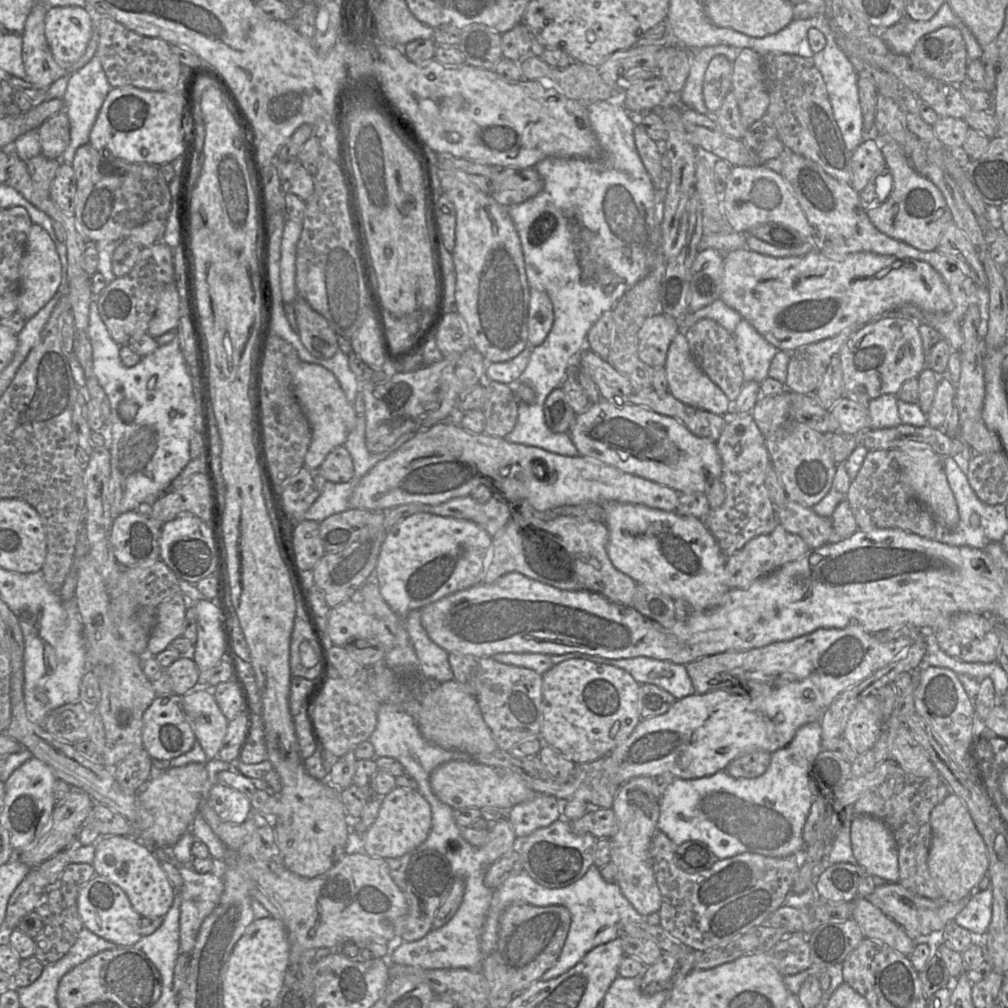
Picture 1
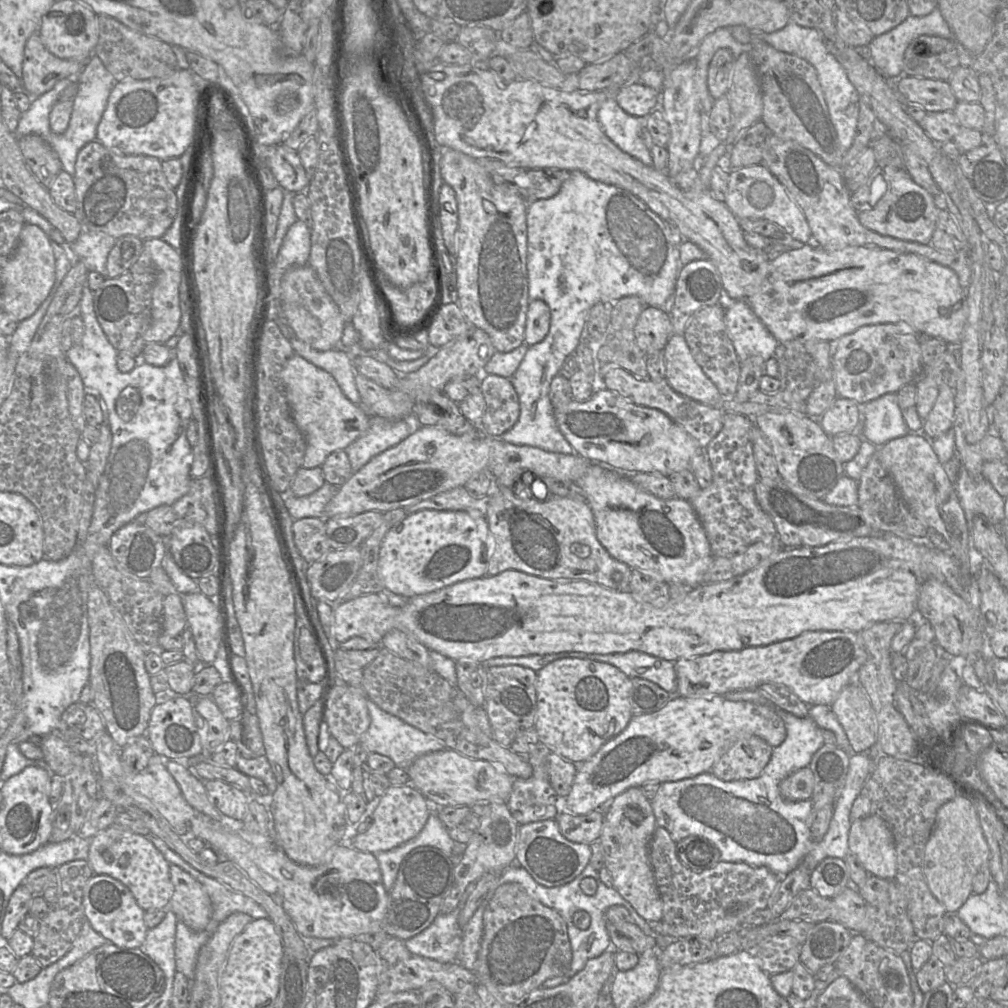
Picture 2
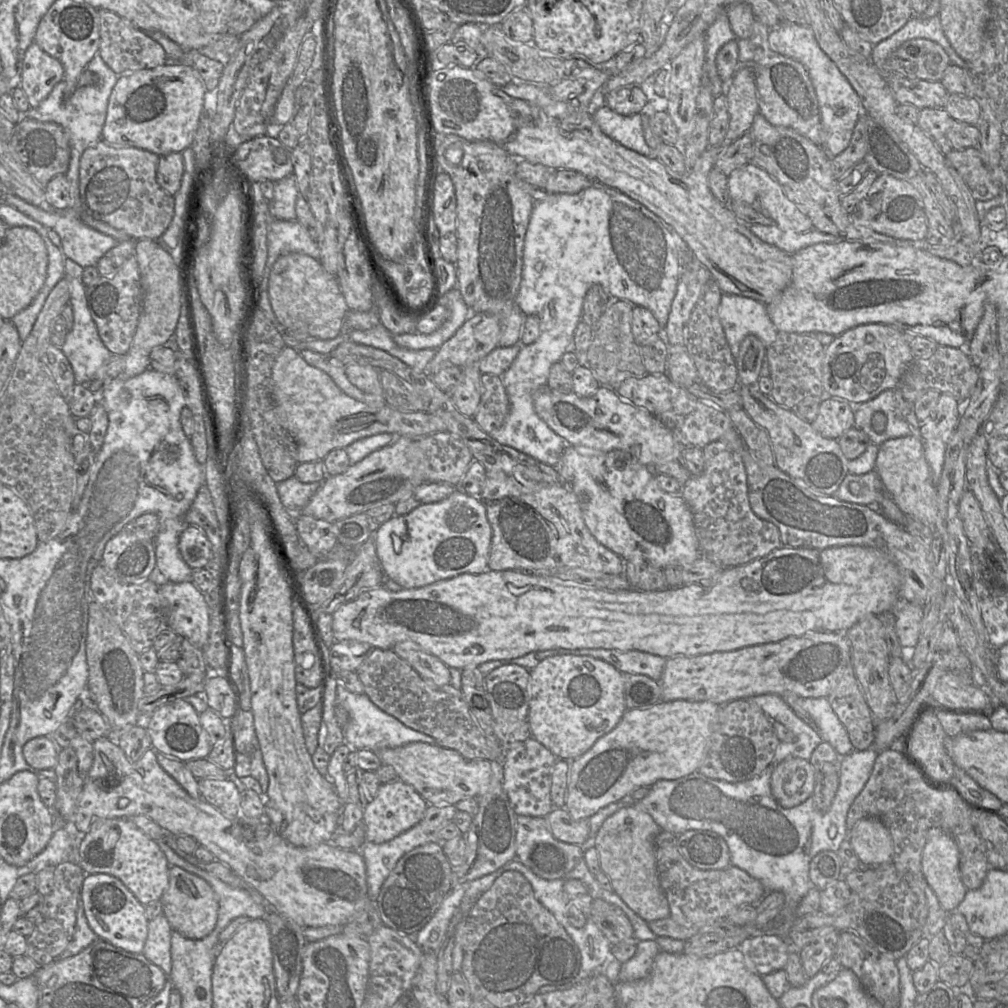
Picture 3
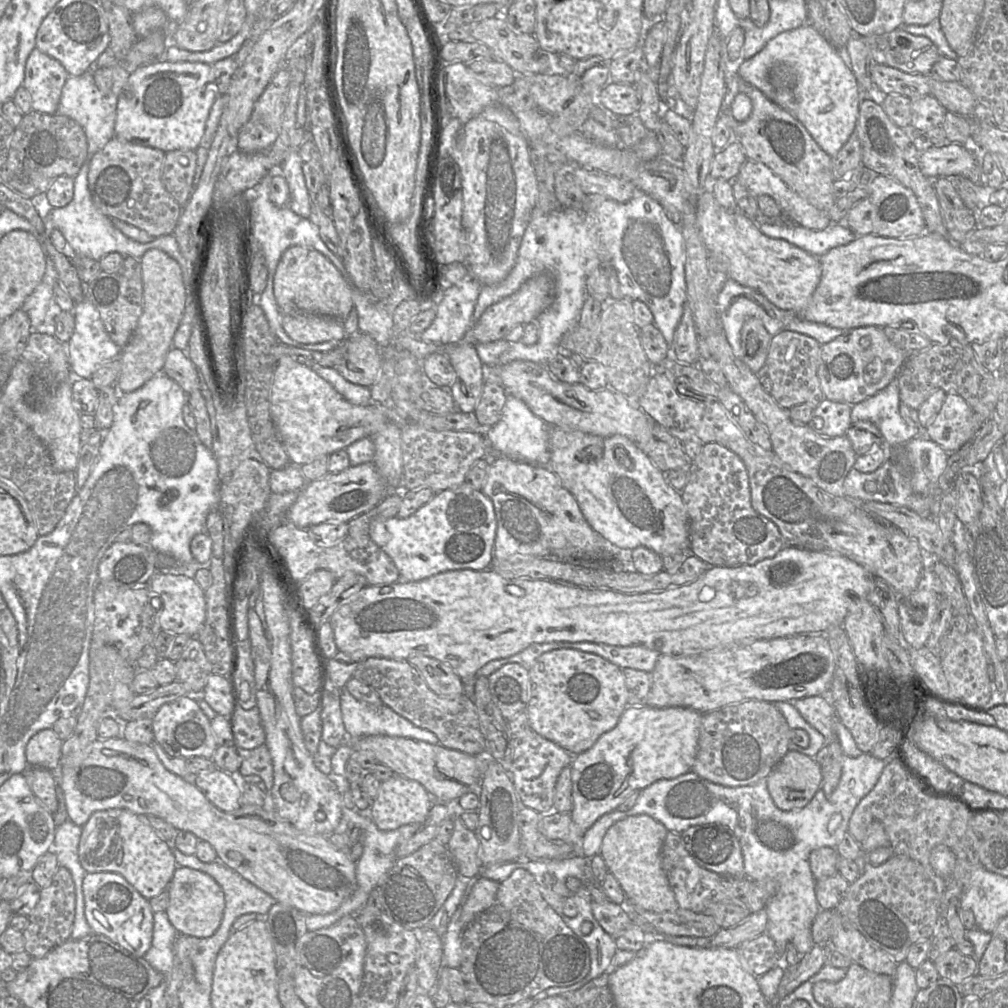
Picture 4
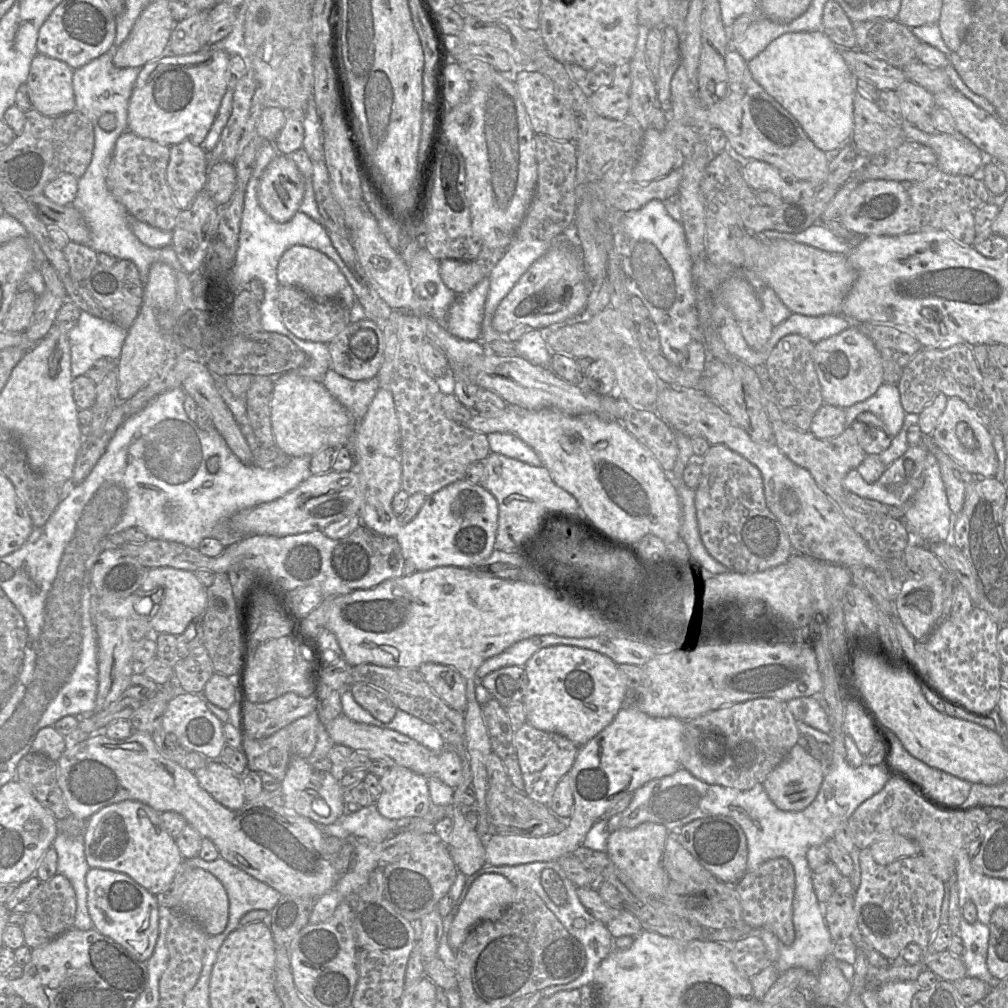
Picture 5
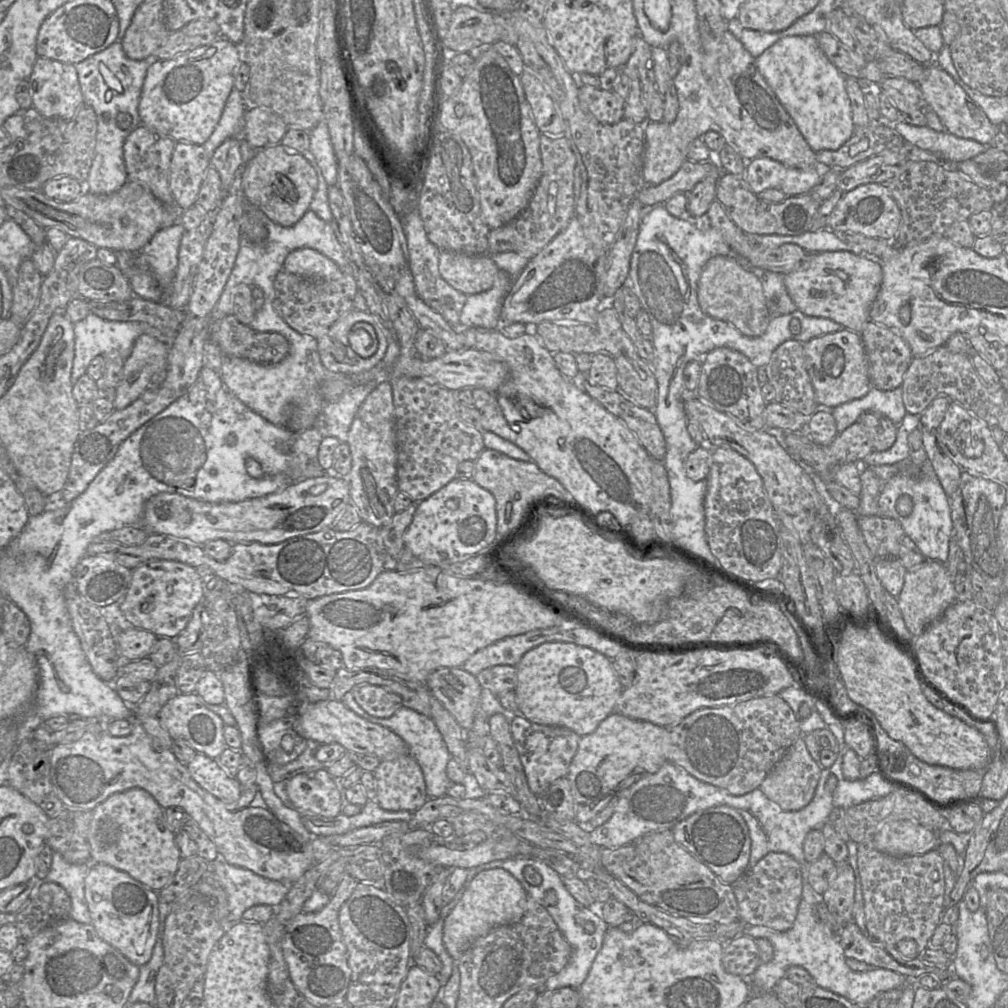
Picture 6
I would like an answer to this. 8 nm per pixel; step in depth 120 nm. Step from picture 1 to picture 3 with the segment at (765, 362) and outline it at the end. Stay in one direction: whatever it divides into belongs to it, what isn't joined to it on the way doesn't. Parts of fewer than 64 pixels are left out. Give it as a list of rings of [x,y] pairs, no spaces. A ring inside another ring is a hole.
[[[723,293],[719,318],[735,359],[746,336],[758,337],[768,348],[778,335],[766,305],[752,298]]]

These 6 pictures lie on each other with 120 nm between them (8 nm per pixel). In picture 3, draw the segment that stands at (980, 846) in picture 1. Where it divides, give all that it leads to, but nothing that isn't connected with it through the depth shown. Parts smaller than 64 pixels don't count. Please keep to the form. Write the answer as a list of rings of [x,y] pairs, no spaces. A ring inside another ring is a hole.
[[[931,828],[922,851],[922,871],[948,913],[956,912],[968,891],[961,879],[959,859],[958,846],[952,836],[941,828]]]

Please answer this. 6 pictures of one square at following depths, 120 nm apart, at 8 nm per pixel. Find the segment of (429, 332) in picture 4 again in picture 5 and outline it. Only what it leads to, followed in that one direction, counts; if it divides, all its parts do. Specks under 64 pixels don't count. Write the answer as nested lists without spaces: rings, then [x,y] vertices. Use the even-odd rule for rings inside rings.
[[[484,277],[470,291],[458,294],[449,308],[446,329],[463,340],[480,340],[484,305],[489,292],[489,278]]]

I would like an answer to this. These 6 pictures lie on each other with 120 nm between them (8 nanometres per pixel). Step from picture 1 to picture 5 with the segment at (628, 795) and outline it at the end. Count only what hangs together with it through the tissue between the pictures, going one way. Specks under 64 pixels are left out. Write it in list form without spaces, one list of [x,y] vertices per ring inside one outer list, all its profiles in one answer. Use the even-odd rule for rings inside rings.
[[[644,822],[632,829],[612,832],[607,839],[606,853],[614,865],[624,872],[637,888],[645,893],[663,899],[670,878],[663,867],[663,854],[668,829],[661,824]]]

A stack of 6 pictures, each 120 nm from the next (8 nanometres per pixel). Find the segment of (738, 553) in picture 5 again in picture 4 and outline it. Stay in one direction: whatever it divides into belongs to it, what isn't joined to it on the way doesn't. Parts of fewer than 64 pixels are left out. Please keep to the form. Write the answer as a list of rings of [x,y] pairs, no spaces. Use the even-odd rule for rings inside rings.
[[[719,443],[704,444],[700,455],[689,463],[688,482],[681,497],[689,516],[690,551],[710,567],[754,565],[775,557],[786,546],[778,527],[752,507],[745,464],[737,454]]]

